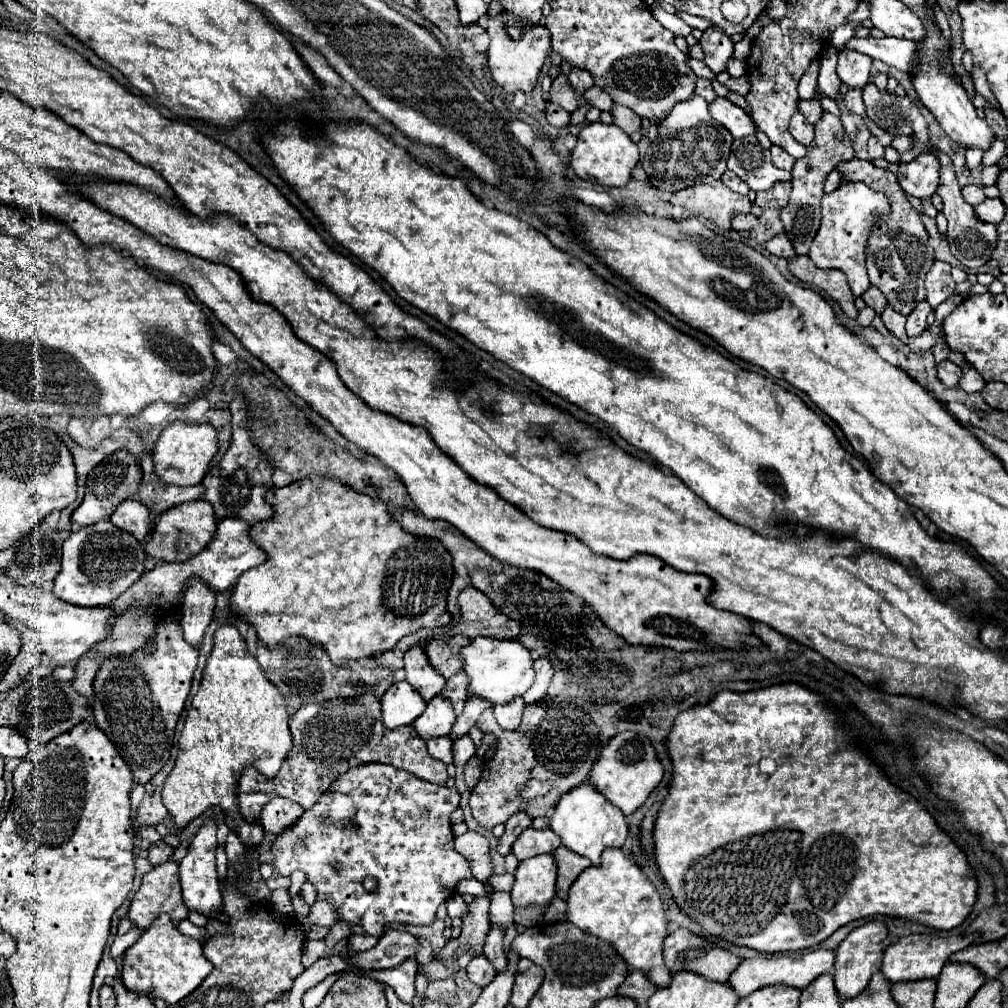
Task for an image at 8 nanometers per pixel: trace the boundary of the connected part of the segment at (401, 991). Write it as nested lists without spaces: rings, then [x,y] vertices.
[[[408,957],[406,961],[402,961],[400,965],[390,967],[390,969],[362,971],[351,968],[350,970],[358,973],[358,975],[368,975],[368,977],[376,977],[378,981],[384,981],[386,985],[390,985],[394,989],[394,993],[404,1003],[410,1003],[416,995],[414,977],[416,977],[416,971],[418,971],[418,961],[414,957]]]

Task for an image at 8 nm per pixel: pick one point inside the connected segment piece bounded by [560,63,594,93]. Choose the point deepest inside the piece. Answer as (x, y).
(580, 79)

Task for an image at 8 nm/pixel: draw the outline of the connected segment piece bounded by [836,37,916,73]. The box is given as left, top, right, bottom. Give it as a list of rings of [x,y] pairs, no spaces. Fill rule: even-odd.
[[[852,37],[848,39],[842,47],[836,47],[836,51],[860,51],[872,59],[880,59],[886,65],[892,65],[900,71],[910,73],[912,69],[912,55],[916,51],[916,41],[906,41],[906,39],[894,39],[894,37],[884,37],[884,39],[858,39]]]

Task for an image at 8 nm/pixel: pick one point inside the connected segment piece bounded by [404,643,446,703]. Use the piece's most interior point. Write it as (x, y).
(419, 674)

